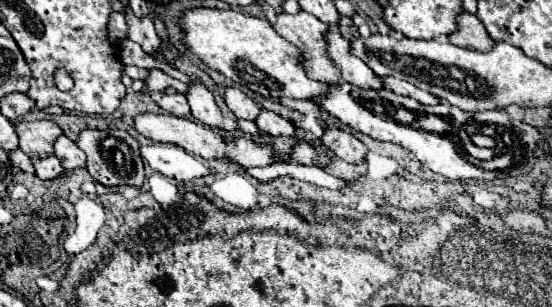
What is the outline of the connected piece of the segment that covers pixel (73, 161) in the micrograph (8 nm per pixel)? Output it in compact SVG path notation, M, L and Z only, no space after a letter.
M61 134L55 140L53 148L55 148L55 156L59 158L59 162L61 162L61 166L65 170L73 170L73 168L83 168L85 166L85 154L65 134Z

